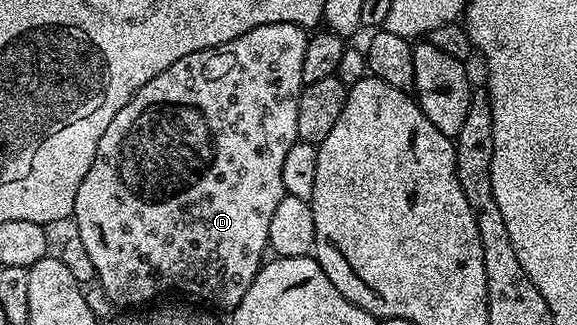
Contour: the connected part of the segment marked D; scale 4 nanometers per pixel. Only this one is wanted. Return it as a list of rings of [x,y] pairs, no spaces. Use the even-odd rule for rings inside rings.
[[[279,22],[250,28],[250,32],[221,46],[212,46],[202,52],[190,52],[190,56],[182,56],[182,60],[170,64],[166,72],[158,72],[158,76],[145,84],[121,108],[118,116],[110,120],[110,128],[106,128],[106,132],[102,132],[102,140],[98,140],[94,164],[90,164],[90,172],[86,172],[82,184],[78,184],[72,218],[76,222],[75,237],[82,240],[82,245],[86,247],[86,252],[94,263],[96,282],[114,305],[144,308],[152,304],[147,302],[154,301],[167,290],[177,290],[180,294],[201,298],[212,306],[228,306],[227,308],[235,308],[242,296],[246,296],[250,284],[265,261],[264,250],[266,254],[269,249],[270,219],[274,216],[274,208],[278,208],[285,195],[282,166],[286,161],[286,152],[290,152],[290,148],[298,140],[298,100],[306,85],[302,80],[302,56],[306,56],[308,40],[305,27]]]

